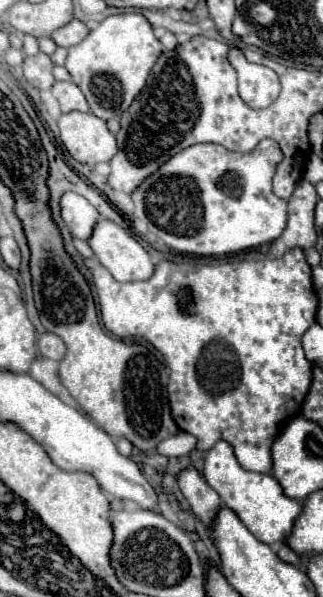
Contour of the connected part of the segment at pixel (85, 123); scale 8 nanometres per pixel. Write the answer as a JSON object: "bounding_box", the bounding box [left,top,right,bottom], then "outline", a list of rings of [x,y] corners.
{"bounding_box":[58,113,118,163],"outline":[[[66,113],[58,119],[58,129],[64,147],[80,163],[104,163],[110,161],[118,151],[115,135],[102,119],[92,113]]]}

